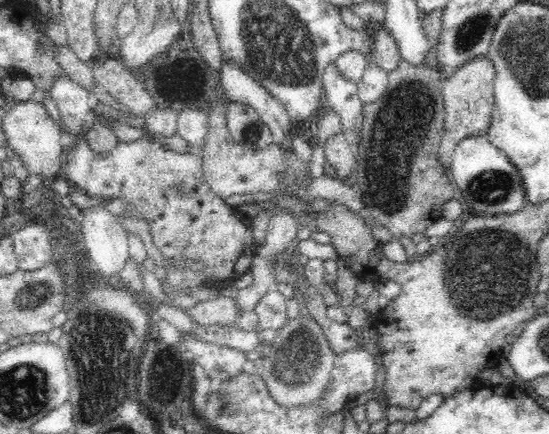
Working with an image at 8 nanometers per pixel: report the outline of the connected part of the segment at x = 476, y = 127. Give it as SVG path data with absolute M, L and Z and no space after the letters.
M486 55L466 61L448 78L443 79L442 92L445 102L445 129L439 148L439 161L444 168L450 170L456 145L464 138L484 137L489 131L495 109L495 68L492 59Z

